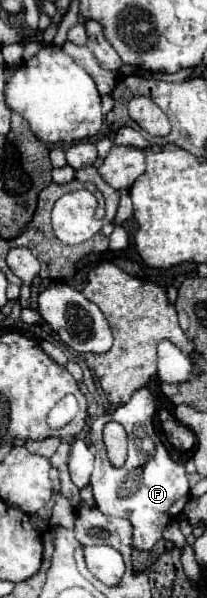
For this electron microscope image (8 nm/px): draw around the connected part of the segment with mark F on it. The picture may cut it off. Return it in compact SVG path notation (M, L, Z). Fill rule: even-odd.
M140 388L132 394L130 402L118 406L112 414L96 418L90 428L90 444L96 450L96 464L90 480L94 502L102 514L130 520L130 524L134 526L132 544L140 550L154 548L154 544L162 538L166 524L184 510L184 504L190 498L190 484L186 478L184 463L172 460L164 444L160 442L154 430L154 412L154 396L148 392L148 388ZM110 420L120 422L128 434L128 460L122 468L110 466L102 442L102 428Z

